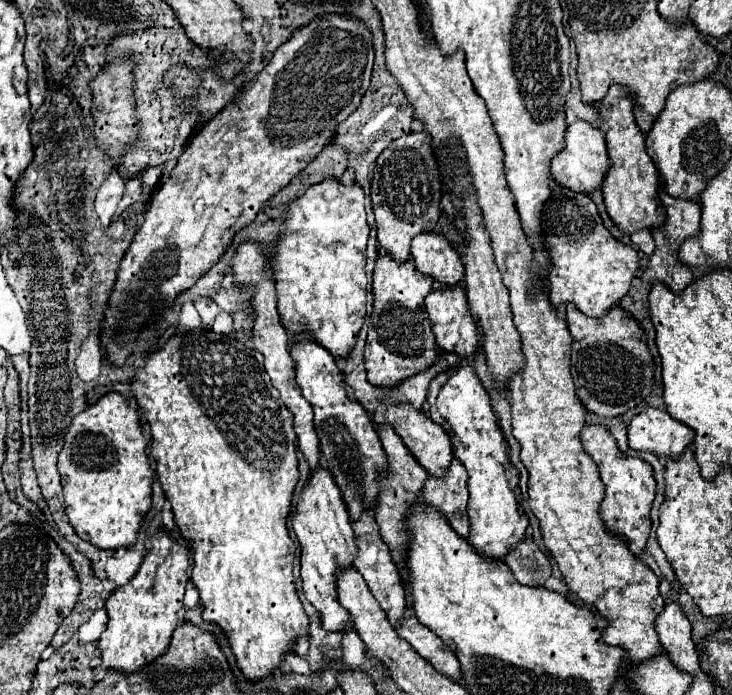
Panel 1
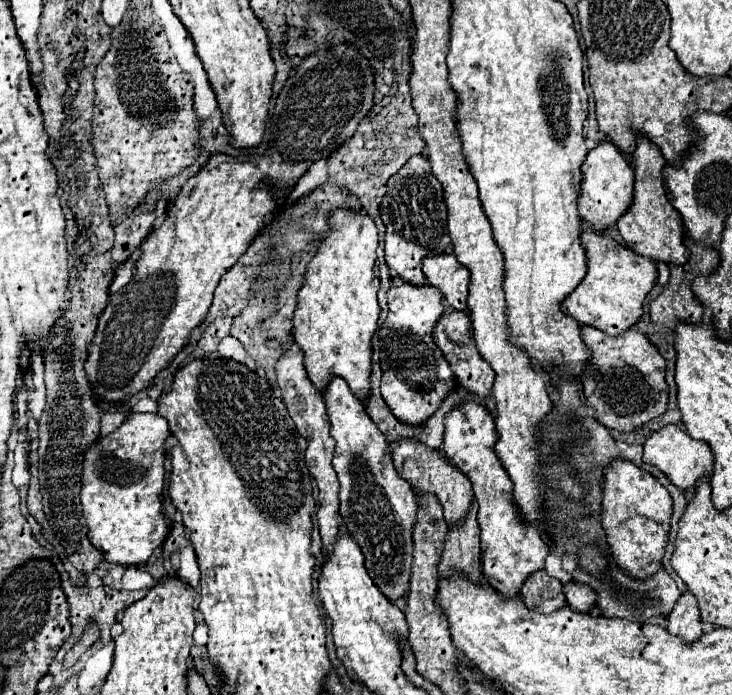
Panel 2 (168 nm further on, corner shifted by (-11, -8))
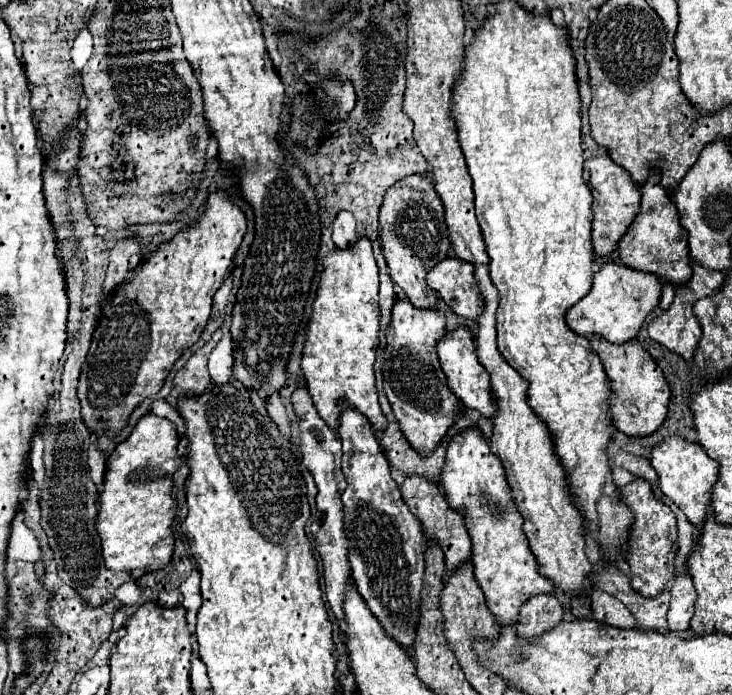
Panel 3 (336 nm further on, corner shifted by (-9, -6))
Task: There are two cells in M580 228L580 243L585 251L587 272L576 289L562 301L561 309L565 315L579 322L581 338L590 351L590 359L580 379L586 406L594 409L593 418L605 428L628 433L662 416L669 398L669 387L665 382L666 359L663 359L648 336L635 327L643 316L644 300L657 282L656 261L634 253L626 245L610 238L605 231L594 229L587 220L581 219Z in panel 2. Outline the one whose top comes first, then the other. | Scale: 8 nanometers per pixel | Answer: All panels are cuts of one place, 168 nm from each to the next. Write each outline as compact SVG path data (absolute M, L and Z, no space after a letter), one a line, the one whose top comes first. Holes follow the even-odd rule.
M581 219L580 228L587 272L576 289L562 301L562 312L580 325L587 324L608 336L618 336L635 327L643 316L644 300L657 282L656 261L634 253L626 245L610 238L605 231L594 229L587 220Z
M583 324L580 327L580 335L590 351L590 359L584 366L583 376L580 379L583 386L583 397L586 406L591 406L594 409L593 418L597 422L603 424L605 428L628 433L651 422L652 419L659 418L666 412L669 398L669 387L665 382L667 362L646 334L633 327L623 334L613 337L608 336L598 328Z

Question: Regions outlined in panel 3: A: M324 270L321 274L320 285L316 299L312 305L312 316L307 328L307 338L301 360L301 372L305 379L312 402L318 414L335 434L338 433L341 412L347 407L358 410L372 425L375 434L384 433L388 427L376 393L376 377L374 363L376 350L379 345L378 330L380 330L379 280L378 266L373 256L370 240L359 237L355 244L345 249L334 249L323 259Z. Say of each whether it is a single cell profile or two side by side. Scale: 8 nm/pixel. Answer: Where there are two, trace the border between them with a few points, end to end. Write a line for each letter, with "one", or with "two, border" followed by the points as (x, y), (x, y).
A: one

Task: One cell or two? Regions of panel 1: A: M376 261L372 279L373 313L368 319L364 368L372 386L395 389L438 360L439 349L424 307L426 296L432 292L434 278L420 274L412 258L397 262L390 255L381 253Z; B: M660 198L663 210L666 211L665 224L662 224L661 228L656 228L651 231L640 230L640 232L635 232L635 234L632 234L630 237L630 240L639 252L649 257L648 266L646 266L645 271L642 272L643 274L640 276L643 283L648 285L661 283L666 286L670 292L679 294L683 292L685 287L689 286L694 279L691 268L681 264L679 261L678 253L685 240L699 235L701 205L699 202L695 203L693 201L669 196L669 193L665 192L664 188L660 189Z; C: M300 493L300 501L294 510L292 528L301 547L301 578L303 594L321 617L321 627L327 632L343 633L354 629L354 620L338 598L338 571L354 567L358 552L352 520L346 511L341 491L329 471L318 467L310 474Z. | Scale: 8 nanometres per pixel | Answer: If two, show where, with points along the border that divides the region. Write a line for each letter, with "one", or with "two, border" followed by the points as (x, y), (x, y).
A: one
B: two, border (650, 231), (655, 249), (649, 257)
C: one

